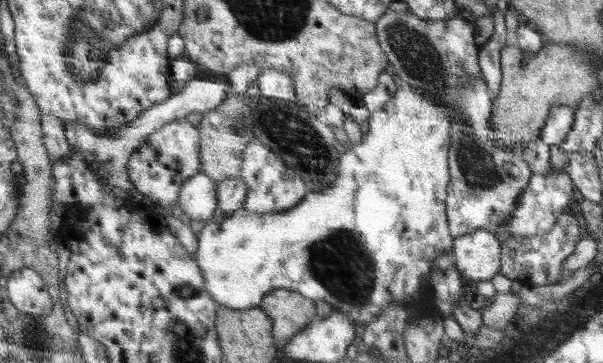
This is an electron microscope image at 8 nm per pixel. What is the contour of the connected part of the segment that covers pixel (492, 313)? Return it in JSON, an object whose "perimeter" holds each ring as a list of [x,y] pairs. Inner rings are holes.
{"perimeter":[[[512,291],[496,294],[492,303],[481,311],[483,325],[490,329],[502,330],[514,317],[517,307],[522,304],[519,295]]]}

